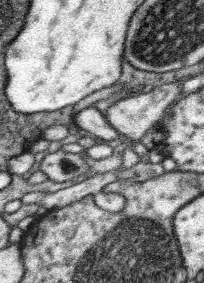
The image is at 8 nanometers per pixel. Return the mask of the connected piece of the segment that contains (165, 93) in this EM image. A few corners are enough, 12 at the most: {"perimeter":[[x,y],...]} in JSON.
{"perimeter":[[181,81],[116,98],[108,122],[125,140],[120,172],[141,161],[133,150],[181,98]]}

